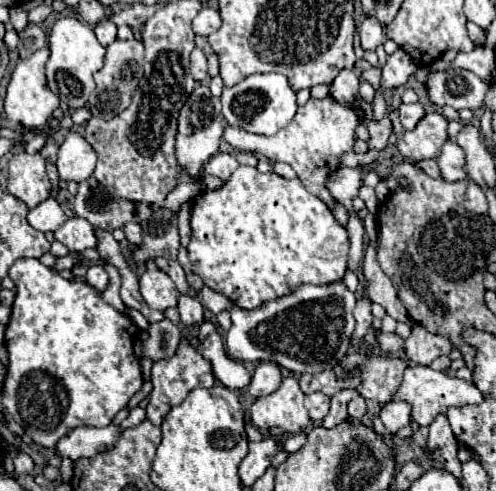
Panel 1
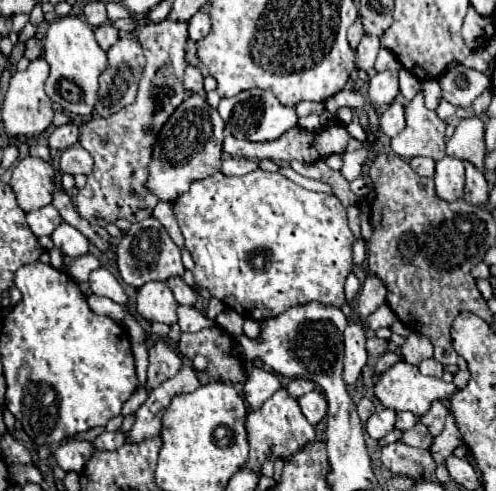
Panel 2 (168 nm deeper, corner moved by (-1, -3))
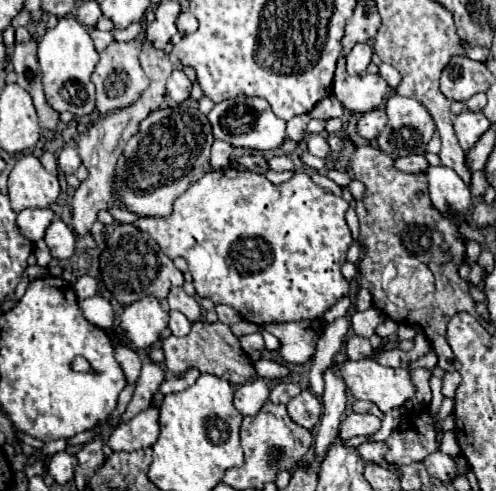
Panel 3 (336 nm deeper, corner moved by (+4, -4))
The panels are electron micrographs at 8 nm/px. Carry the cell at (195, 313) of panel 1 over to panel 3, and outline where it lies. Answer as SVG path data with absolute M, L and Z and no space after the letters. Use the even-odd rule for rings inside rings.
M170 310L170 330L174 336L186 336L190 332L190 322L188 318L182 314L182 312L176 312L176 310Z

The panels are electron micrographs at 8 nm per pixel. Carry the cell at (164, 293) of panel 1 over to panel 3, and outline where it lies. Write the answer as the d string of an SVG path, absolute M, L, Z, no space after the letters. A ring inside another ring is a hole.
M152 296L126 306L120 314L120 328L138 350L148 350L154 342L158 342L166 326L168 312Z

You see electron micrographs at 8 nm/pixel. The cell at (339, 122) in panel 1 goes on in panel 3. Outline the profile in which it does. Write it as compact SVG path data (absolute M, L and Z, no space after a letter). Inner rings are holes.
M214 140L212 144L212 156L210 156L210 164L214 170L222 170L230 166L230 154L232 154L232 146L224 140Z

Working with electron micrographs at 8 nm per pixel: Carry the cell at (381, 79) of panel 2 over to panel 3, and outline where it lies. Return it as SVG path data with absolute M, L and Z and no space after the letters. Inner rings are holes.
M340 55L336 65L336 74L332 82L332 94L342 102L350 112L368 112L382 104L388 84L380 74L348 76L346 56Z

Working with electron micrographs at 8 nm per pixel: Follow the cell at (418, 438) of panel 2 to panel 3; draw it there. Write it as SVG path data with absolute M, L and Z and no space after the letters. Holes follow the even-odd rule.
M366 442L366 444L360 444L356 450L360 452L360 456L366 462L382 464L382 458L386 454L386 444L382 444L382 442Z

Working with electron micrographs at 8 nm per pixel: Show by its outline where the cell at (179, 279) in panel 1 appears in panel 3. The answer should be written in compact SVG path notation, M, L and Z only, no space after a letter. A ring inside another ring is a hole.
M172 288L168 294L168 306L170 310L178 310L182 312L190 322L200 320L200 304L194 296L184 294L182 288Z

